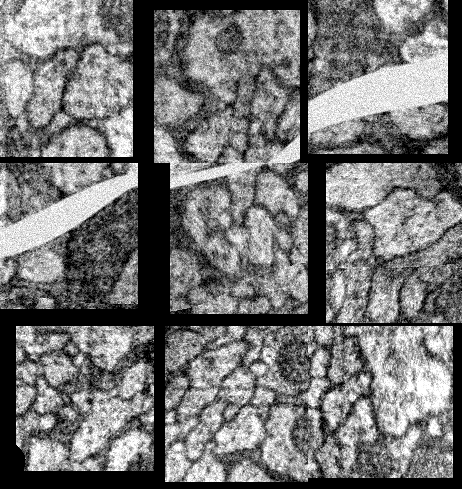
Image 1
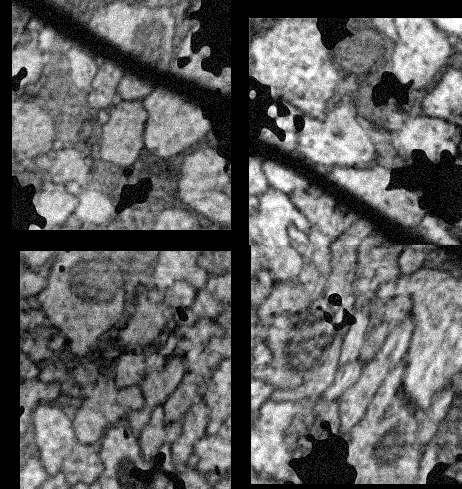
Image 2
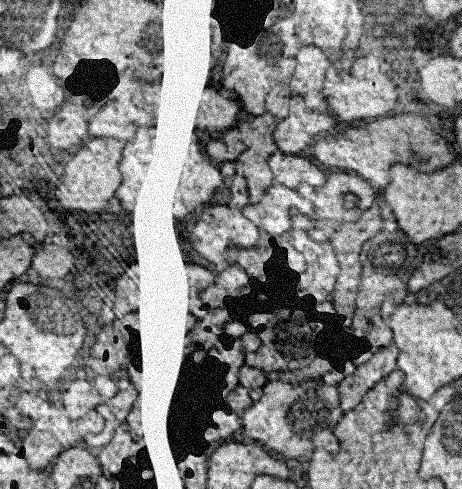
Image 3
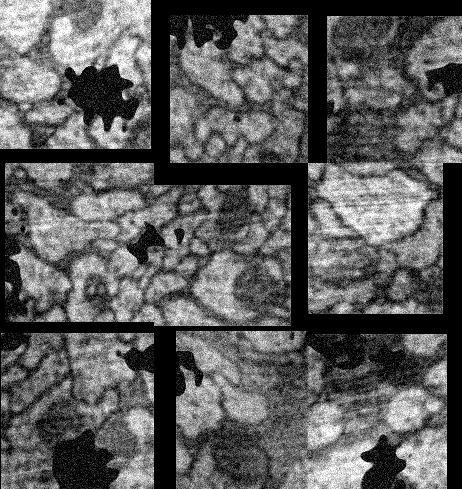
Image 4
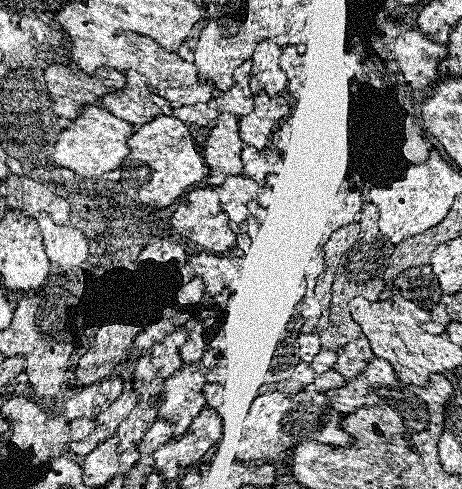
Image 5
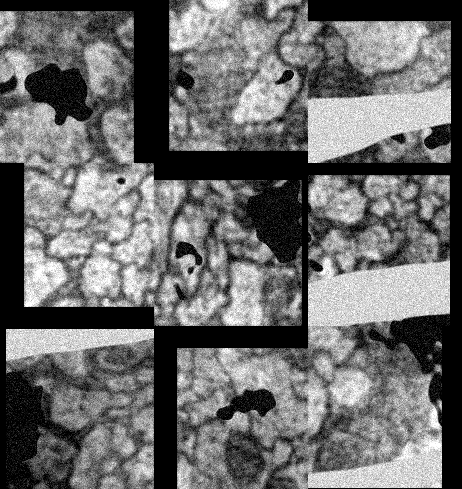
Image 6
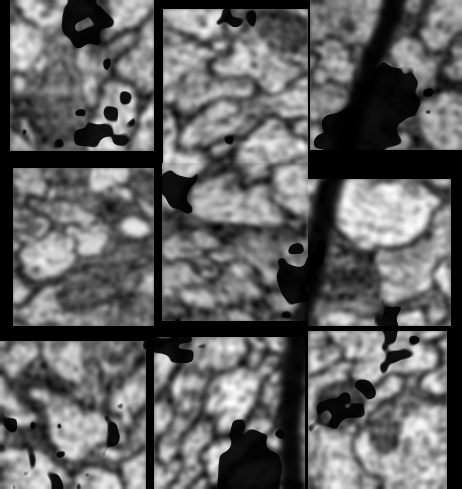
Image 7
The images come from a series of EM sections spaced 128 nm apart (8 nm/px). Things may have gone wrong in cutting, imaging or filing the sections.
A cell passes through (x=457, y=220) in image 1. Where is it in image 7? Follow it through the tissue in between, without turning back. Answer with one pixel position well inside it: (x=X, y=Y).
(x=373, y=213)

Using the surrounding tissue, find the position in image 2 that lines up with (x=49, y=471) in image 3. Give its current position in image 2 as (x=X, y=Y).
(x=97, y=442)

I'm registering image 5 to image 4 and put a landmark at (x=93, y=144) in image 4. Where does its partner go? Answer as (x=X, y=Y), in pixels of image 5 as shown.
(x=243, y=147)

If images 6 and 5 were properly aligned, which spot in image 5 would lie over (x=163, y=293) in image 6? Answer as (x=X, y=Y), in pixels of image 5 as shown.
(x=148, y=437)

